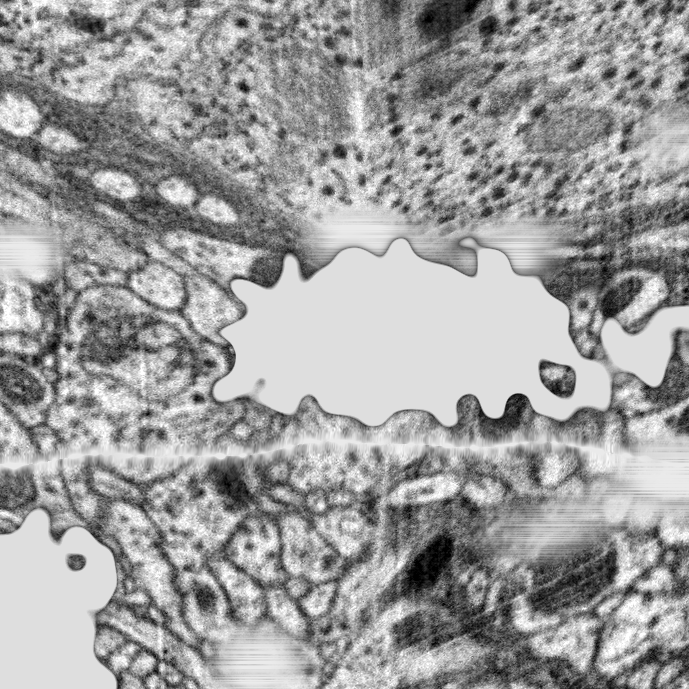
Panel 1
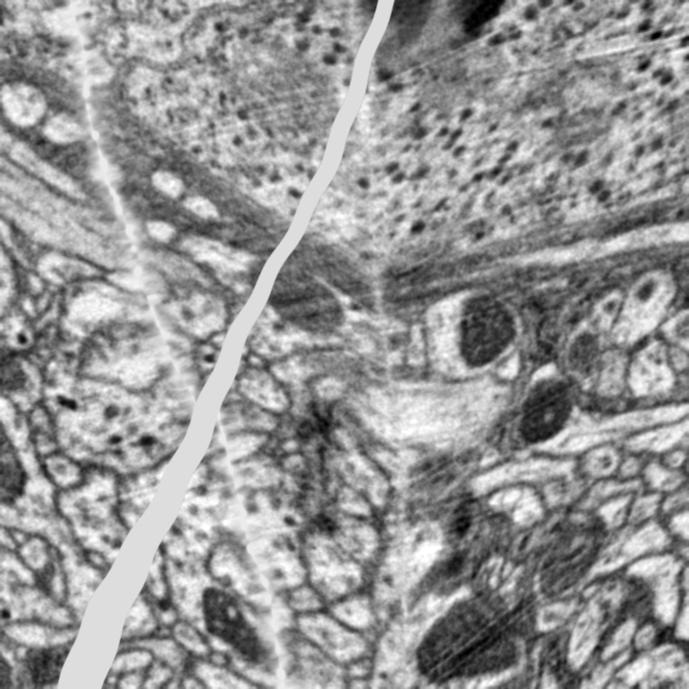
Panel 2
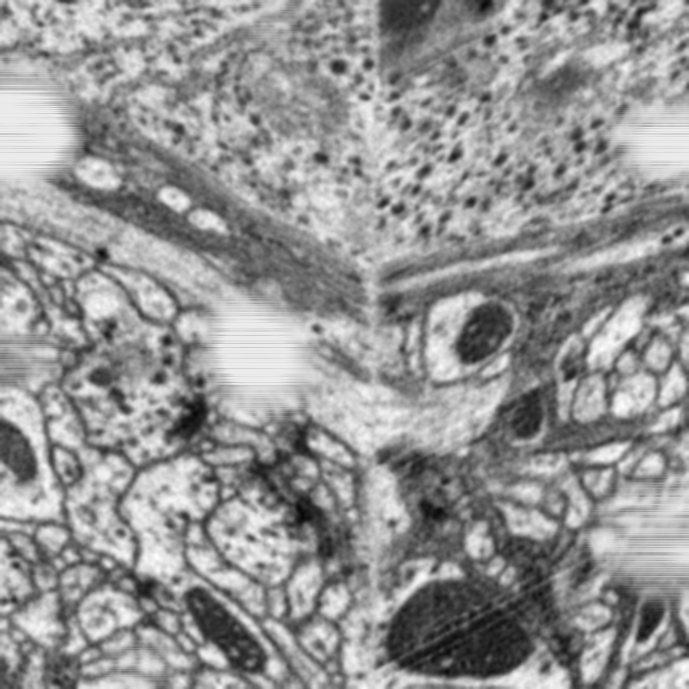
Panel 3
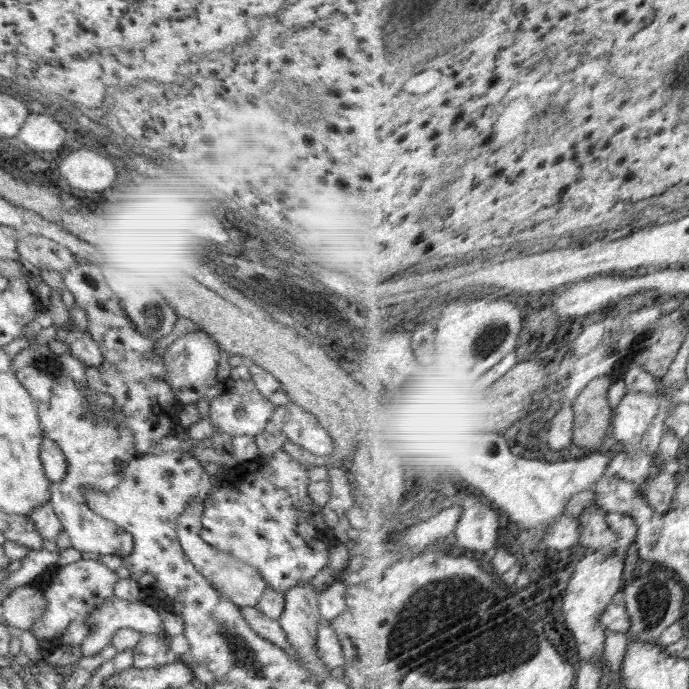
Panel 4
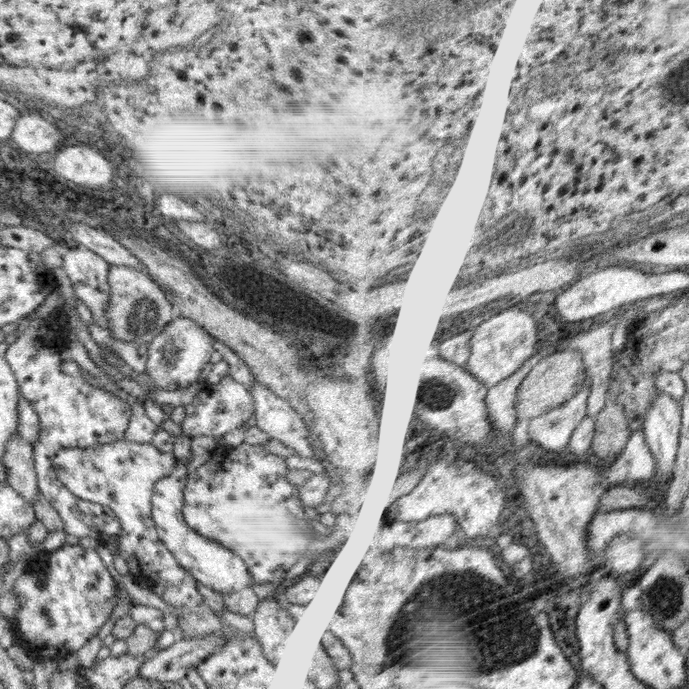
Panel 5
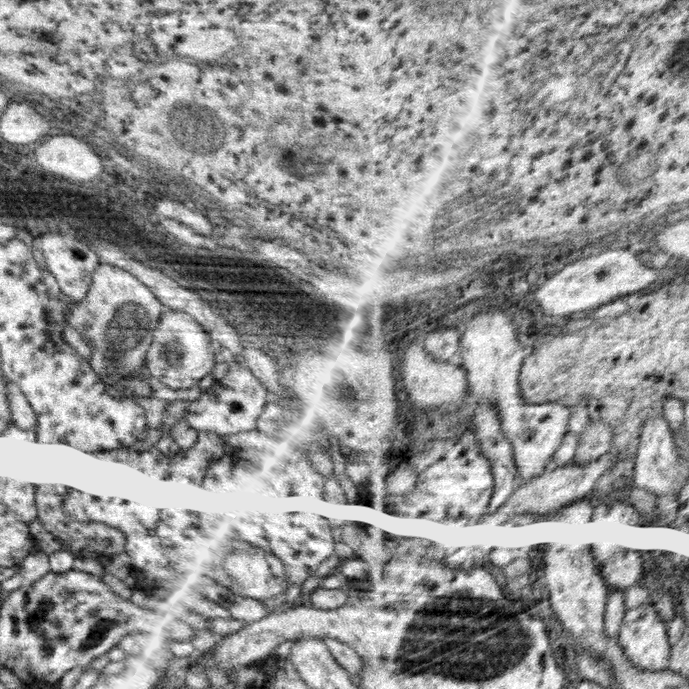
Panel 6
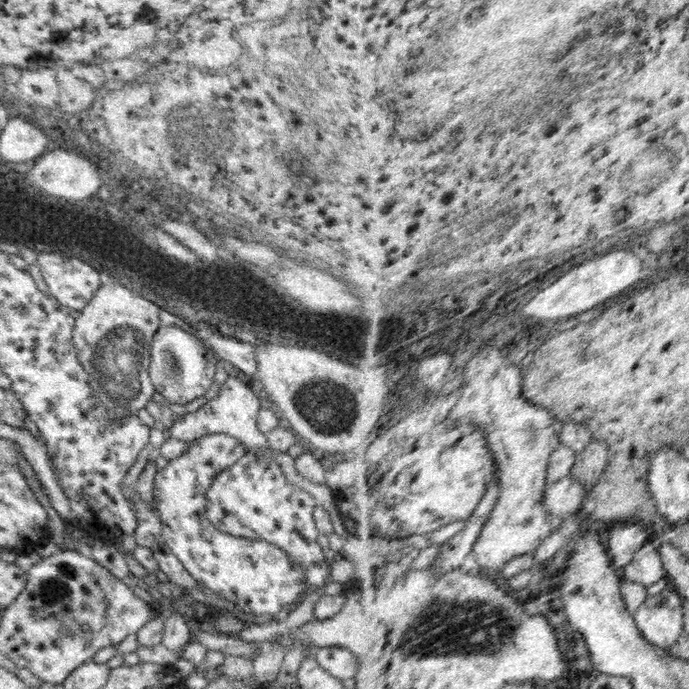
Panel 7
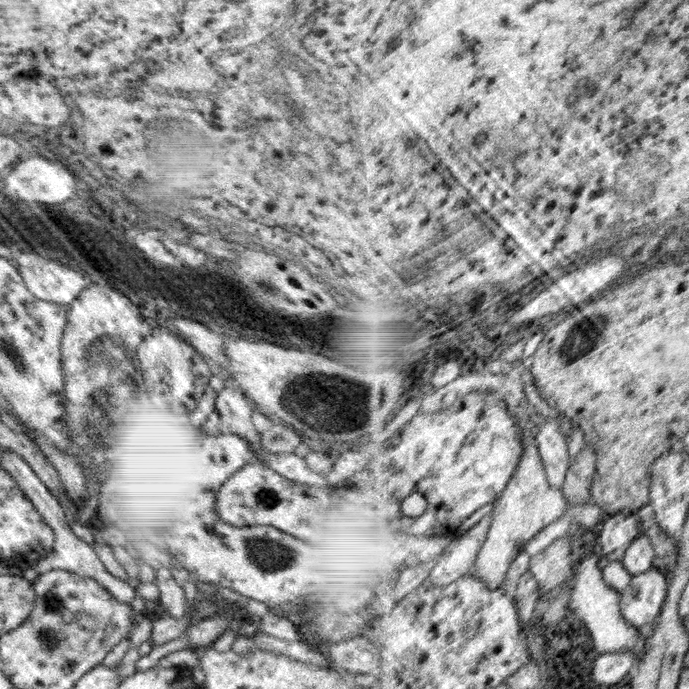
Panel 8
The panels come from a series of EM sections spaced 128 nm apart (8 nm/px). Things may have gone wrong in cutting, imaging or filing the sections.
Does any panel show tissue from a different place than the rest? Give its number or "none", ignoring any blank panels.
none

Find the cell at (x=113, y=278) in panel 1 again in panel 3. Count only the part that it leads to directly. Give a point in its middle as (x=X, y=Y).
(x=62, y=261)

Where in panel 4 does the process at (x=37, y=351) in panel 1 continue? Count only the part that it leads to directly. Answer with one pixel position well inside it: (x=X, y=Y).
(x=0, y=317)

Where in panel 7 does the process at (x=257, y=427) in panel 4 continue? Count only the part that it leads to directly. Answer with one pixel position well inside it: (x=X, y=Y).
(x=236, y=411)

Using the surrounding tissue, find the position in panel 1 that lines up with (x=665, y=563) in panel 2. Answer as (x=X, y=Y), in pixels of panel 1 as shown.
(x=685, y=580)

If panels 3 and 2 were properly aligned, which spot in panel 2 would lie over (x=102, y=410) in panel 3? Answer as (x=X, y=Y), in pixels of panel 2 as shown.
(x=87, y=410)

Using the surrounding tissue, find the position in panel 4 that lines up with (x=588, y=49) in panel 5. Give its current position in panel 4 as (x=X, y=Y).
(x=585, y=41)

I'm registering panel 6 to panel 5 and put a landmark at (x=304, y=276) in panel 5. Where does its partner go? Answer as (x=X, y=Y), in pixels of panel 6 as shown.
(x=308, y=268)

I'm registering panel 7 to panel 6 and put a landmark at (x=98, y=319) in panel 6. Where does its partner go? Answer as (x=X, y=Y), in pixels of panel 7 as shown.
(x=102, y=336)

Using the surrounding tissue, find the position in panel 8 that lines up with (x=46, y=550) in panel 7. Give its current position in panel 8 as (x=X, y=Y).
(x=48, y=566)

